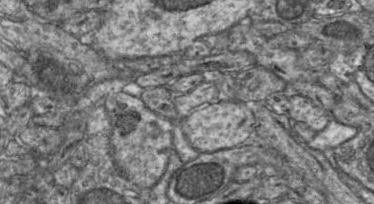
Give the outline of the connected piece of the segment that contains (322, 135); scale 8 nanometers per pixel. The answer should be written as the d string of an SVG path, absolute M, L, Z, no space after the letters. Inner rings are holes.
M331 117L325 129L317 132L307 145L312 149L323 152L330 164L338 169L334 158L334 150L342 143L355 137L357 133L357 128L342 124Z

